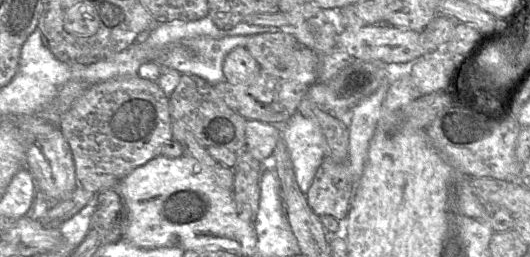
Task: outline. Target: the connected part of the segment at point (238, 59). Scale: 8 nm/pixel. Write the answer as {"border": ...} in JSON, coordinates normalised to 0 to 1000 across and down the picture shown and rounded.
{"border":[[[445,183],[421,241],[421,284],[436,327],[462,323],[483,300],[492,257],[462,183]]]}

